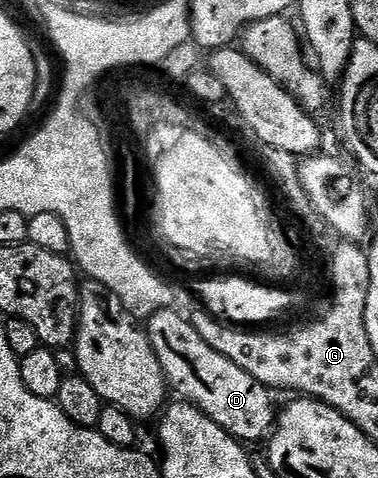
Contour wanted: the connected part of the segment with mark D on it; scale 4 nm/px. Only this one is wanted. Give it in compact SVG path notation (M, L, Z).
M167 310L158 312L148 320L150 345L156 350L158 361L166 371L167 381L178 387L179 397L185 398L195 408L201 408L205 416L210 416L229 436L239 442L262 440L275 431L276 408L271 389L254 380L252 374L240 370L236 362L224 358L190 325L185 315Z

